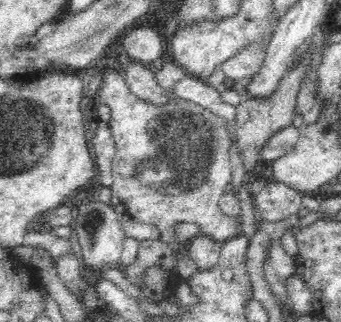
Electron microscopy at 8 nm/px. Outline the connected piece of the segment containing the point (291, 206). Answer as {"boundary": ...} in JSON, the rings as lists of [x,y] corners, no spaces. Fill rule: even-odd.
{"boundary":[[[268,181],[255,195],[254,204],[260,210],[264,222],[278,222],[300,211],[305,194],[282,182]]]}

